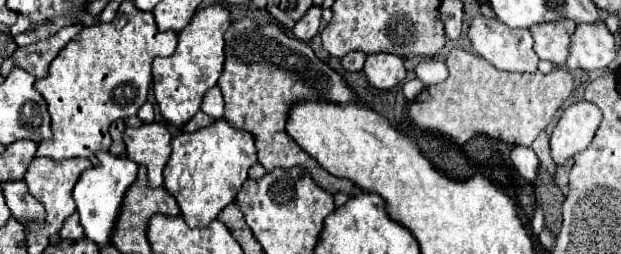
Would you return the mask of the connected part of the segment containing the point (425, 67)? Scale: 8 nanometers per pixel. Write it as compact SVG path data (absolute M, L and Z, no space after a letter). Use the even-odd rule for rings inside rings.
M425 58L419 62L419 66L415 68L417 78L425 84L425 86L433 86L439 84L447 78L447 68L443 60L435 60L435 58Z

